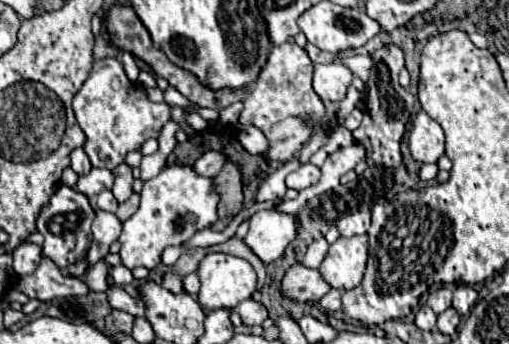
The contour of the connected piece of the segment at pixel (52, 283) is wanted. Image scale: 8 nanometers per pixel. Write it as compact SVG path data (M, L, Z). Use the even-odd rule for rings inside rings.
M42 258L38 270L32 276L18 278L16 288L28 298L38 298L42 302L50 302L60 296L86 296L90 292L86 282L74 276L64 276L60 268L48 258Z

